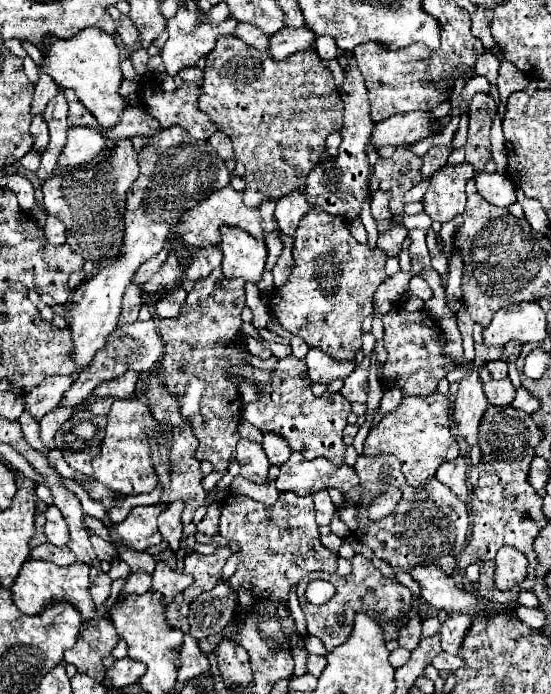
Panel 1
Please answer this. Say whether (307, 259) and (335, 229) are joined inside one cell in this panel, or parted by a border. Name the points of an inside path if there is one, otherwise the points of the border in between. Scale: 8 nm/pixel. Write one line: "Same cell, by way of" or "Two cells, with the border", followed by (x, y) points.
Same cell, by way of (331, 245)

